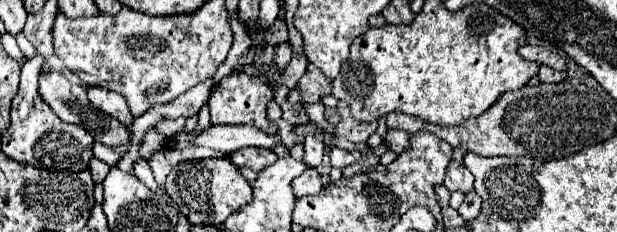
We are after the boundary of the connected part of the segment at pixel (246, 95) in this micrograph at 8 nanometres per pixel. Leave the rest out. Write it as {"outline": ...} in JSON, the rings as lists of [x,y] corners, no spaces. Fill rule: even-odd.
{"outline":[[[231,71],[225,75],[209,95],[209,115],[211,125],[241,125],[249,123],[259,127],[265,133],[277,133],[277,123],[267,117],[267,105],[273,101],[273,85],[267,83],[263,77],[251,77],[241,71]]]}

